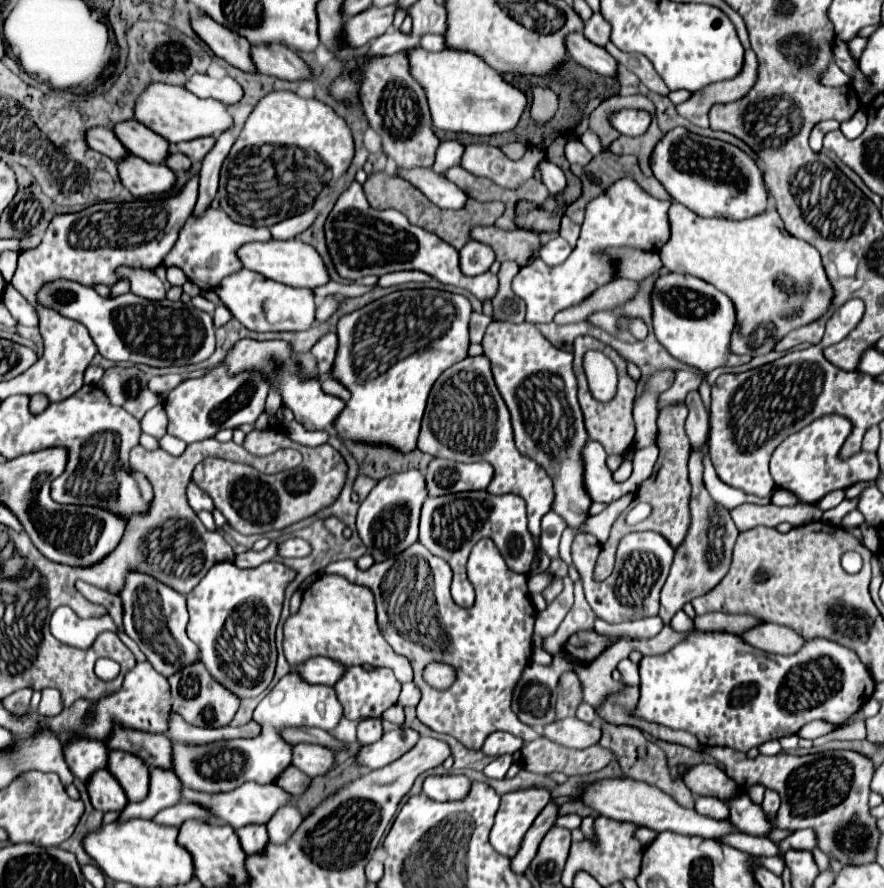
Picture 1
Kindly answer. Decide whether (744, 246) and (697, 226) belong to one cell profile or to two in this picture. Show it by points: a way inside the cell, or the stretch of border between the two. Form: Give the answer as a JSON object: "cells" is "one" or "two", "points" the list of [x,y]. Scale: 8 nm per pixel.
{"cells":"one","points":[[722,237]]}

